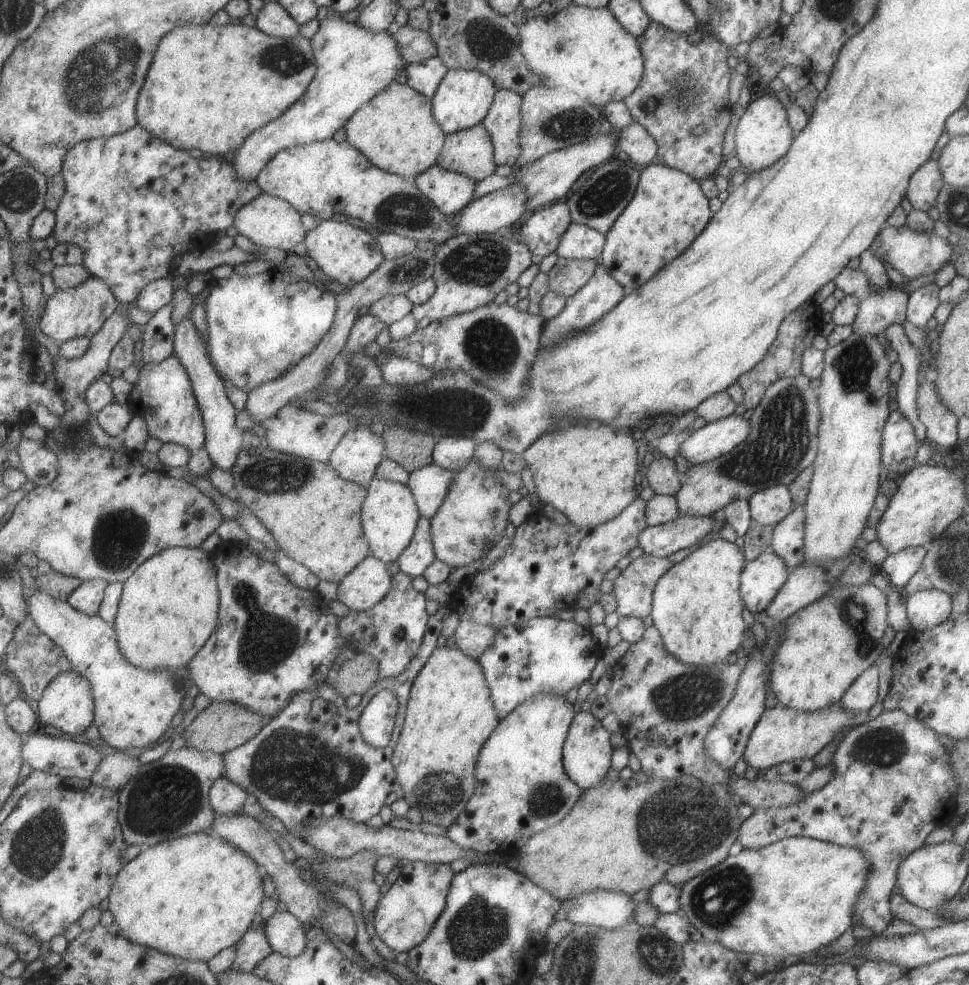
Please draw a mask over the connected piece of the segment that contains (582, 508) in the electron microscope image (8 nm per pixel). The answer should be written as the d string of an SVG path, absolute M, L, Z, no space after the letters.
M567 424L563 430L546 432L523 454L535 481L535 492L542 504L550 504L577 526L594 527L618 516L635 498L637 447L631 438L632 429L601 424L599 428L585 428Z

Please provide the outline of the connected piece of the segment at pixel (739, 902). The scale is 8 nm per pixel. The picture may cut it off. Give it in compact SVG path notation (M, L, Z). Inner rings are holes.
M789 837L774 843L768 844L758 849L741 849L736 855L727 855L725 860L696 874L693 878L680 885L679 908L684 917L700 932L701 938L719 943L729 950L745 952L745 954L759 953L771 955L772 957L800 956L808 952L814 952L818 948L825 947L829 942L833 942L844 930L852 926L852 910L855 899L866 884L866 874L868 865L862 851L856 848L838 847L827 841L818 841L809 837Z

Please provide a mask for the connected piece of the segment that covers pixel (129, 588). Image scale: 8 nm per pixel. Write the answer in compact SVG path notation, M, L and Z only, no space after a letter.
M173 547L151 557L128 578L115 628L123 654L145 670L189 666L218 628L220 588L212 554L203 547Z

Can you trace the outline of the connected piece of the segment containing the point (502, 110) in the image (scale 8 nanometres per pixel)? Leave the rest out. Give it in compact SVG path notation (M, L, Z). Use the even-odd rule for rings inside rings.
M500 89L487 118L482 122L494 139L496 163L515 168L522 155L522 104L524 95Z

